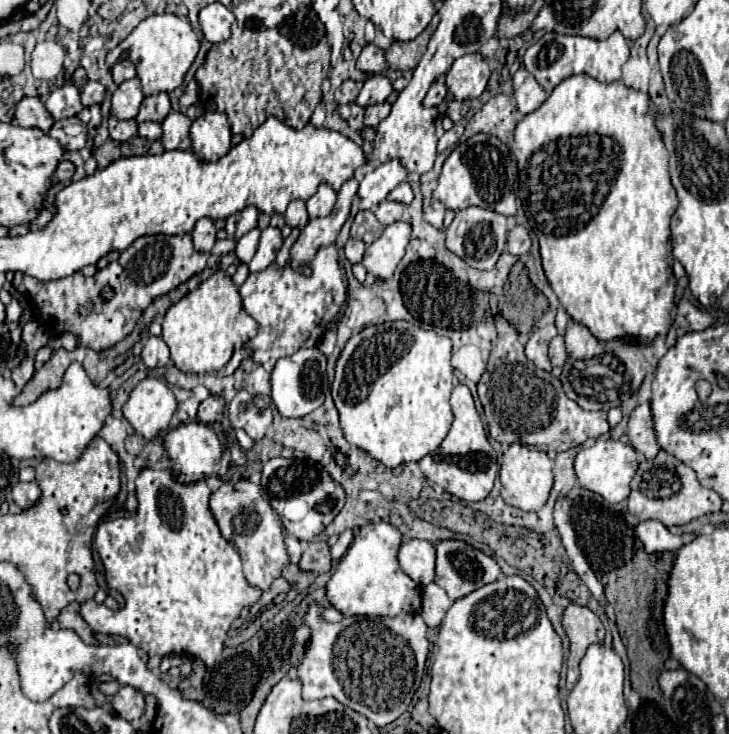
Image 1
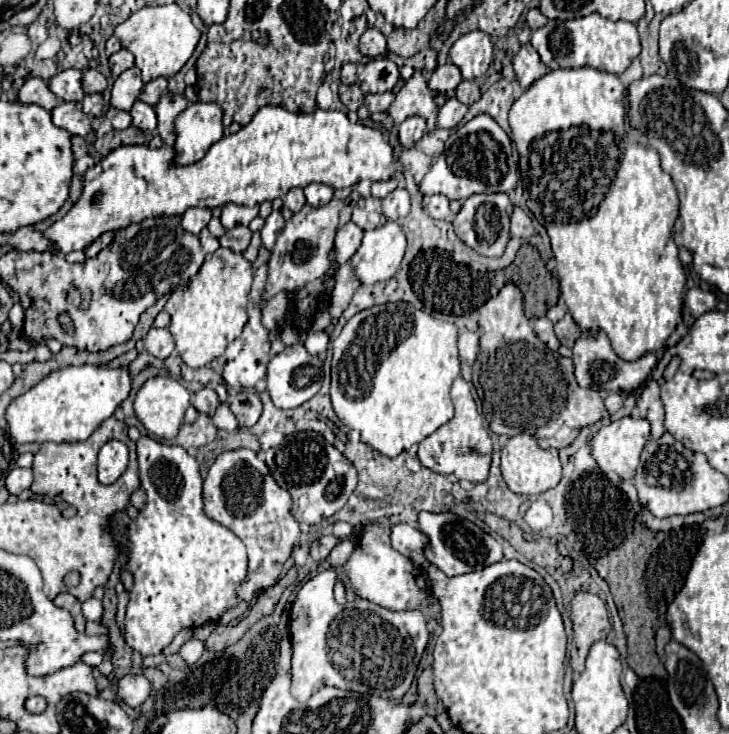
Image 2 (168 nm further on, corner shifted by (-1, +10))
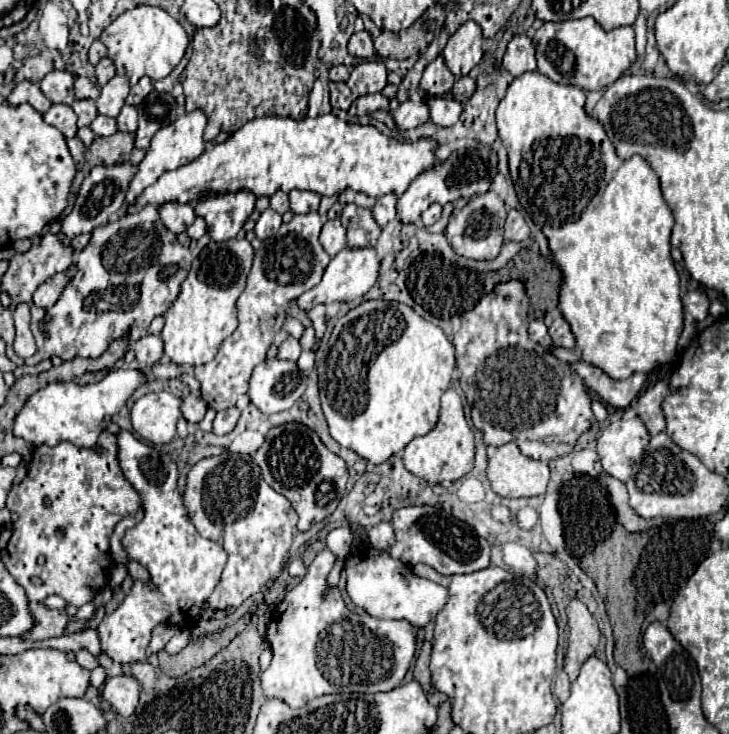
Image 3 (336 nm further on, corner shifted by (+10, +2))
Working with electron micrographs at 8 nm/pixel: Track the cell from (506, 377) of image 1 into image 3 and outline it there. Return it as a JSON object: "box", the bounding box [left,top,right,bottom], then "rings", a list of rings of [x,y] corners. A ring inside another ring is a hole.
{"box":[453,281,595,459],"rings":[[[507,281],[507,283],[499,283],[495,285],[495,289],[491,293],[487,293],[471,311],[463,313],[461,315],[461,329],[459,333],[455,335],[453,339],[453,345],[457,349],[457,369],[461,371],[461,381],[467,381],[467,385],[473,385],[475,389],[475,395],[473,395],[473,405],[471,405],[471,417],[473,417],[473,425],[483,433],[483,441],[485,445],[495,445],[495,447],[501,447],[505,443],[517,443],[519,449],[531,457],[531,459],[557,459],[557,457],[563,457],[563,455],[569,455],[577,443],[577,439],[589,431],[589,427],[593,425],[595,417],[591,413],[591,399],[589,395],[585,393],[585,385],[581,381],[581,377],[577,377],[577,373],[573,373],[571,365],[569,363],[563,363],[559,361],[551,351],[543,349],[539,343],[531,341],[529,339],[529,297],[525,293],[525,285],[521,281]]]}

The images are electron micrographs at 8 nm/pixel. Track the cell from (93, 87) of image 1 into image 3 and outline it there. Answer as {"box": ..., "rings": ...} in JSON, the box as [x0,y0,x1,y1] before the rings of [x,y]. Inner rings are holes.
{"box":[75,77,99,99],"rings":[[[75,77],[75,99],[97,99],[99,97],[99,85],[89,81],[87,77]]]}

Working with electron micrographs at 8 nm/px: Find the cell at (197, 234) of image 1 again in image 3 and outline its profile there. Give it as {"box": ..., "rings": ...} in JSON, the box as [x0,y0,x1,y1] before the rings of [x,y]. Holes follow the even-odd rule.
{"box":[159,201,195,233],"rings":[[[169,201],[165,205],[159,207],[159,215],[163,225],[171,231],[171,233],[183,233],[187,231],[187,227],[193,223],[195,213],[191,205],[181,205],[177,201]]]}

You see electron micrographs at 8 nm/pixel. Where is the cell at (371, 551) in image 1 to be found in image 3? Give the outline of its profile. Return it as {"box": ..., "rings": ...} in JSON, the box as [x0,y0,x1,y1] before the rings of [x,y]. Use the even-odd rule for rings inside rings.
{"box":[345,551,449,627],"rings":[[[355,551],[345,559],[345,573],[347,595],[351,603],[365,609],[371,617],[377,619],[407,619],[411,625],[425,627],[429,621],[437,617],[437,613],[445,607],[445,601],[449,599],[445,587],[437,585],[435,581],[417,577],[411,571],[411,567],[391,559],[387,551]]]}

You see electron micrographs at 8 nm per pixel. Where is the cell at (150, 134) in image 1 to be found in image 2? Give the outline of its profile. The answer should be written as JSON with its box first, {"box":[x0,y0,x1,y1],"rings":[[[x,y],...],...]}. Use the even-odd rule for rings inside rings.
{"box":[130,101,156,135],"rings":[[[136,101],[134,107],[130,109],[130,115],[132,115],[132,125],[142,129],[142,131],[150,131],[152,135],[156,133],[156,113],[154,113],[154,107],[142,103],[142,101]]]}

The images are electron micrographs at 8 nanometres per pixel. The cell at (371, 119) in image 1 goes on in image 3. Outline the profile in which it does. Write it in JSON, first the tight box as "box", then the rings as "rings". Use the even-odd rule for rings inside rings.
{"box":[348,93,389,117],"rings":[[[373,93],[356,99],[348,110],[348,115],[350,117],[371,115],[379,109],[389,109],[389,99],[383,93]]]}

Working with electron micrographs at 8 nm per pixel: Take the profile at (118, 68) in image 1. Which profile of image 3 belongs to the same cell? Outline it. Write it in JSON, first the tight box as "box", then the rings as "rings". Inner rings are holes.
{"box":[95,57,115,87],"rings":[[[109,57],[101,59],[101,61],[97,63],[97,67],[95,67],[95,75],[97,75],[97,83],[103,87],[103,85],[115,75],[115,65],[113,65],[113,61],[111,61]]]}

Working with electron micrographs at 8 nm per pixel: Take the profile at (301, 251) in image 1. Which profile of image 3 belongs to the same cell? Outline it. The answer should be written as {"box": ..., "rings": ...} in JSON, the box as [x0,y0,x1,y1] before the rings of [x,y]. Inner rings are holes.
{"box":[193,213,331,411],"rings":[[[319,213],[295,215],[293,221],[283,223],[281,229],[273,237],[265,239],[255,251],[247,287],[237,301],[239,327],[221,343],[213,361],[193,367],[195,379],[201,383],[201,397],[211,409],[225,411],[235,405],[239,395],[247,393],[249,377],[255,365],[265,361],[275,333],[283,327],[289,303],[321,281],[323,271],[331,261],[319,243],[321,227],[323,221]]]}

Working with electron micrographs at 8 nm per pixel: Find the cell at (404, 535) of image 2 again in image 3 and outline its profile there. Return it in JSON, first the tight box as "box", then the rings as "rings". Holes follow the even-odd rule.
{"box":[367,521,395,551],"rings":[[[381,521],[381,523],[373,525],[367,531],[367,537],[369,537],[371,547],[381,549],[381,551],[389,551],[389,547],[395,543],[395,533],[393,533],[393,527],[389,521]]]}

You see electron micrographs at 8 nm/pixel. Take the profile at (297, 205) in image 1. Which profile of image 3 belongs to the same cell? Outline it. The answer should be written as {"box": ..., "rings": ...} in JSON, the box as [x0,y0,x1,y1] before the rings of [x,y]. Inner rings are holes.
{"box":[271,191,289,213],"rings":[[[277,191],[277,193],[273,193],[273,197],[271,197],[271,209],[275,209],[277,213],[285,213],[285,211],[289,211],[289,199],[287,199],[287,195],[283,193],[283,191]]]}

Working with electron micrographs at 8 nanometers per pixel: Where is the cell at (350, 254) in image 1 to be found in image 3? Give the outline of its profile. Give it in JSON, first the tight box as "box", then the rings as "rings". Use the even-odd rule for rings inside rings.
{"box":[319,219,345,257],"rings":[[[329,219],[319,233],[319,241],[331,257],[335,257],[341,249],[345,249],[345,227],[341,225],[341,221]]]}

